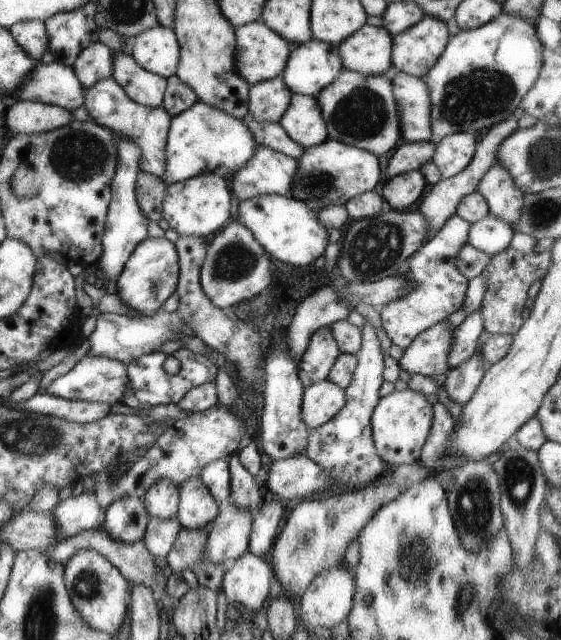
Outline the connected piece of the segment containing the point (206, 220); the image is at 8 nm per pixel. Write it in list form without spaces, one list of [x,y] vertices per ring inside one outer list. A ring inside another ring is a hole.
[[[202,172],[190,179],[167,184],[162,201],[162,218],[177,235],[197,235],[208,240],[230,221],[231,193],[224,177]]]

